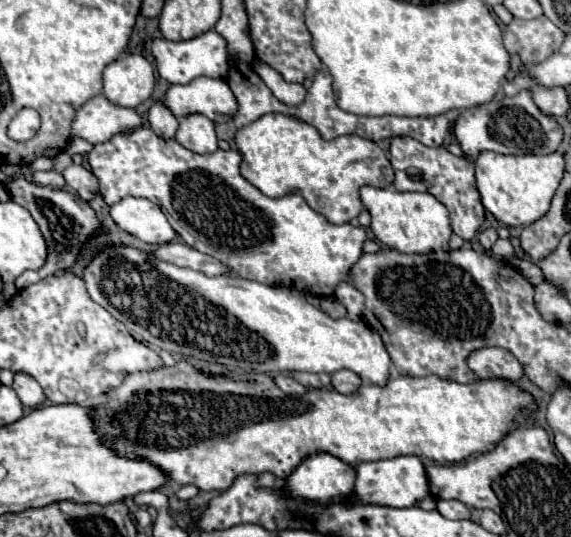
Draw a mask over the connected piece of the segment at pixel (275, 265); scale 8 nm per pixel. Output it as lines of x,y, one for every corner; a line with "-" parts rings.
137,127
131,133
119,133
113,139
95,145
89,153
89,165
99,179
99,191
107,205
115,205
127,195
151,199
161,205
169,223
189,247
217,257
239,277
259,281
263,285
283,285
315,293
319,297
331,297
339,283
349,281
351,267
363,255
363,243
367,241
363,227
355,227
351,223
333,225
313,211
299,195
285,195
281,199
263,195
239,173
239,163
241,153
237,149
199,155
185,149
175,139
155,135
151,127

